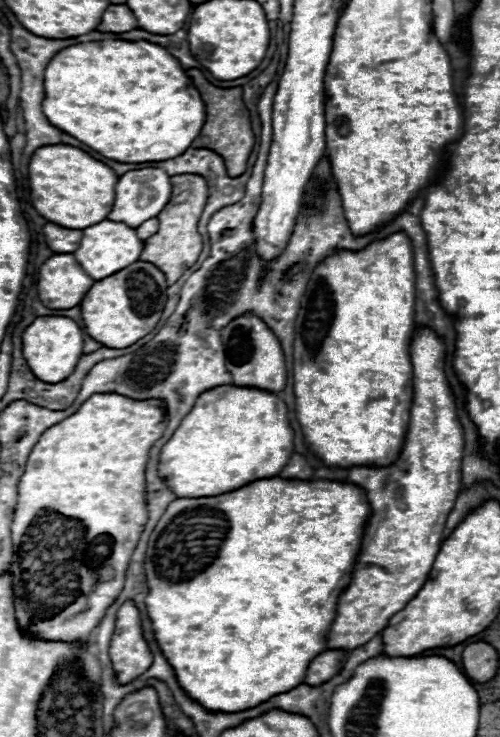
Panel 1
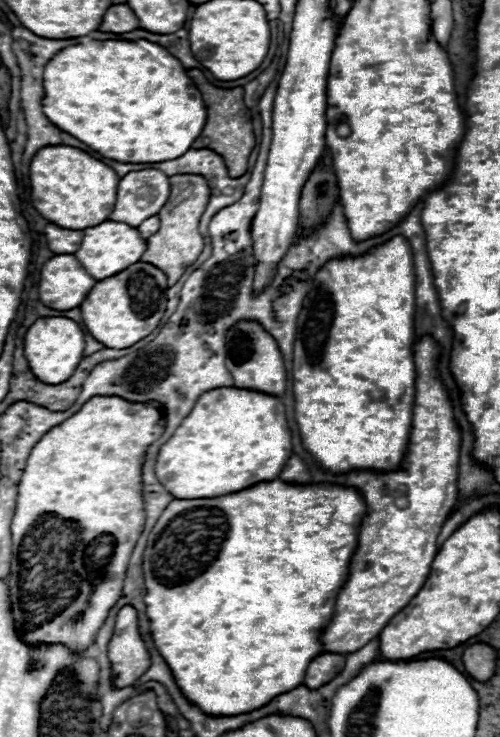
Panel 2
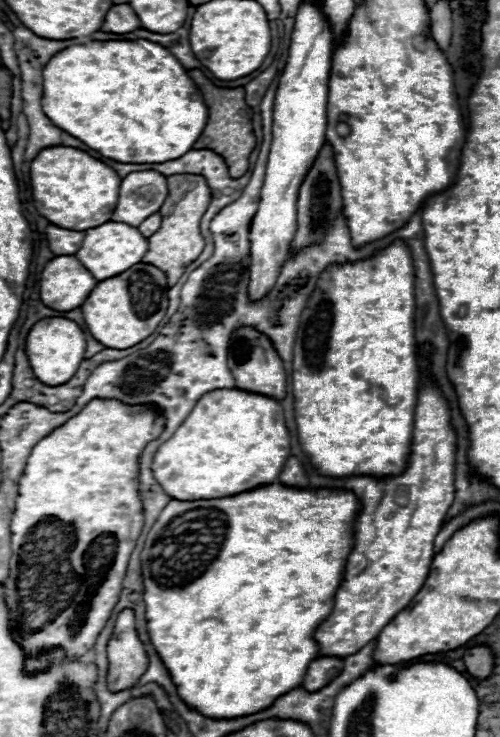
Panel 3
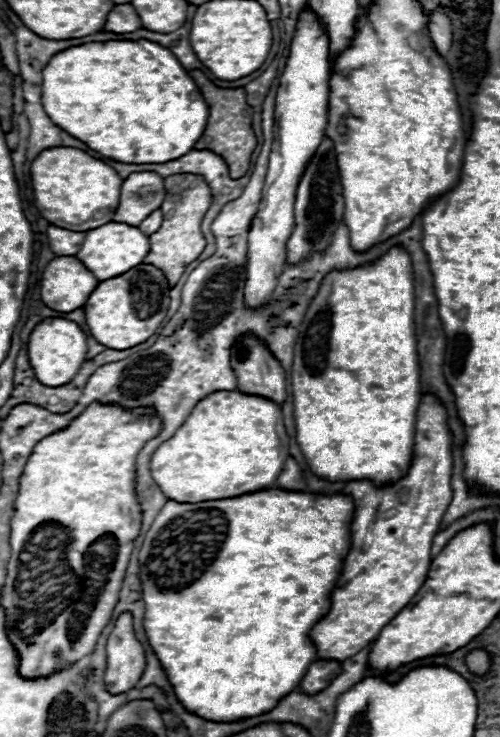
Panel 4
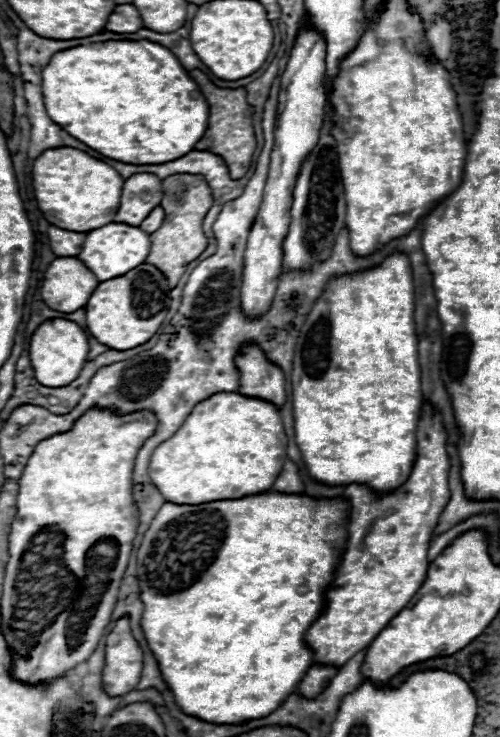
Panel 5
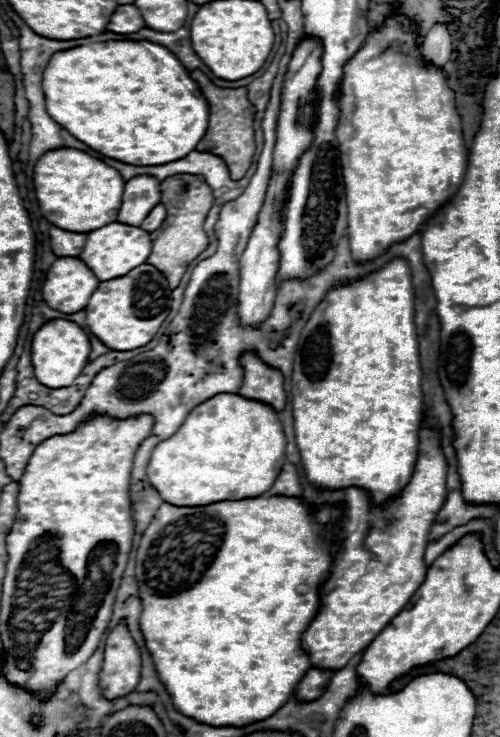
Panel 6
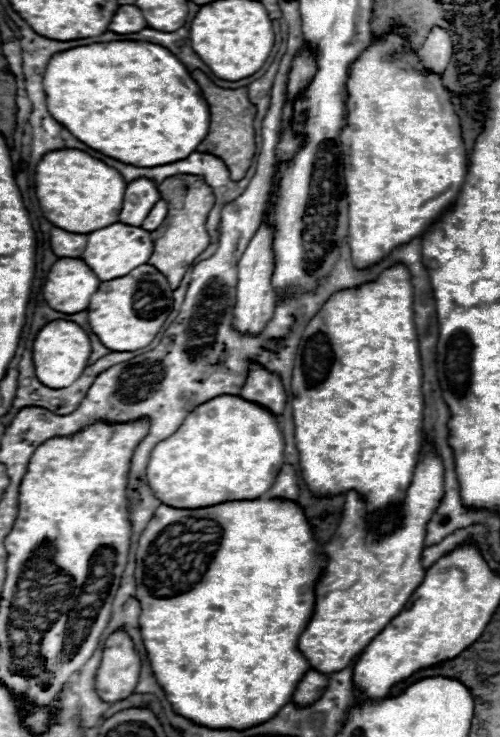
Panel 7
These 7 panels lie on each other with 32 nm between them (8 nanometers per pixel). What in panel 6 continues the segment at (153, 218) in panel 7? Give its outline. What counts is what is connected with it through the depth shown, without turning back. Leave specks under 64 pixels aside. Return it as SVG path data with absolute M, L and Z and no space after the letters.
M160 202L160 204L156 204L156 208L146 216L146 220L140 224L140 228L142 228L142 230L148 230L148 232L154 232L156 228L160 228L160 224L162 224L164 218L166 218L166 208L164 208L164 204Z

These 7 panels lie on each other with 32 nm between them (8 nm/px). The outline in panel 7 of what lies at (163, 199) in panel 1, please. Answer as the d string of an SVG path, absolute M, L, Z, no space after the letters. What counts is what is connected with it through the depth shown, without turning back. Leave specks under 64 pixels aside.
M134 180L126 186L124 204L118 220L130 226L142 226L152 206L160 200L160 192L152 180Z

